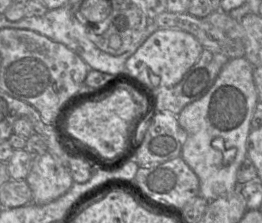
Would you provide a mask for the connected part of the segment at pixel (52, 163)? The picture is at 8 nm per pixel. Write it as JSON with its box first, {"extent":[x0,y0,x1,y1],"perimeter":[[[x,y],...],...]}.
{"extent":[25,152,74,205],"perimeter":[[[49,152],[33,159],[25,180],[32,191],[32,203],[38,205],[57,199],[74,183],[69,170]]]}

